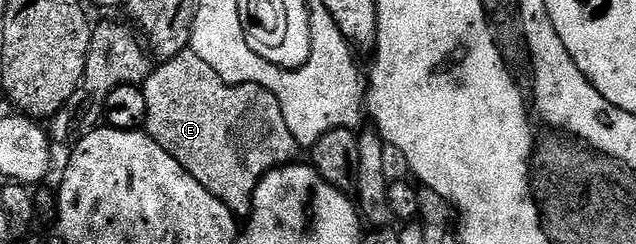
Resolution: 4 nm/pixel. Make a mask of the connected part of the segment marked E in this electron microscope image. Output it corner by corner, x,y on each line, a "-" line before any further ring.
184,51
173,59
152,68
151,74
143,82
147,120
145,132
152,137
205,191
217,195
225,207
236,218
247,219
251,216
251,197
257,191
261,179
269,171
281,165
290,165
296,160
300,142
287,122
287,114
281,111
281,103
271,94
271,90
260,85
230,85
201,59
201,55

